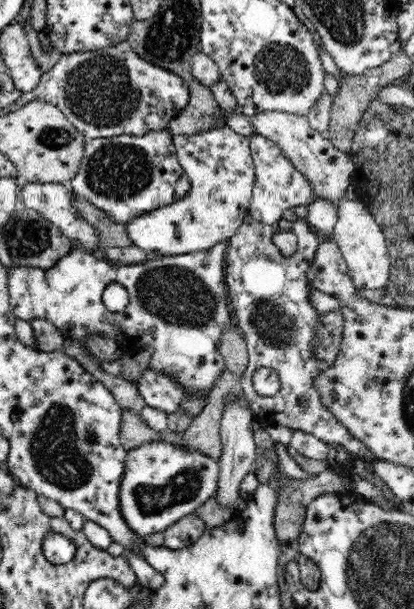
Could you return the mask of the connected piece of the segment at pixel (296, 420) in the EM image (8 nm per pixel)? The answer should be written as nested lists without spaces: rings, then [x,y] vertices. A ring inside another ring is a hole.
[[[248,213],[242,226],[229,239],[225,254],[225,282],[230,308],[248,348],[248,366],[239,383],[253,420],[262,428],[281,425],[305,430],[324,442],[337,443],[354,455],[374,460],[374,453],[330,413],[314,385],[324,365],[315,356],[317,336],[314,328],[319,324],[320,314],[310,301],[314,289],[307,279],[306,270],[312,266],[322,236],[307,222],[294,225],[282,219],[270,225],[254,220]],[[278,232],[296,234],[298,248],[292,256],[284,256],[273,243],[272,236]],[[261,366],[273,368],[278,373],[281,386],[273,396],[258,395],[252,387],[252,374]]]

